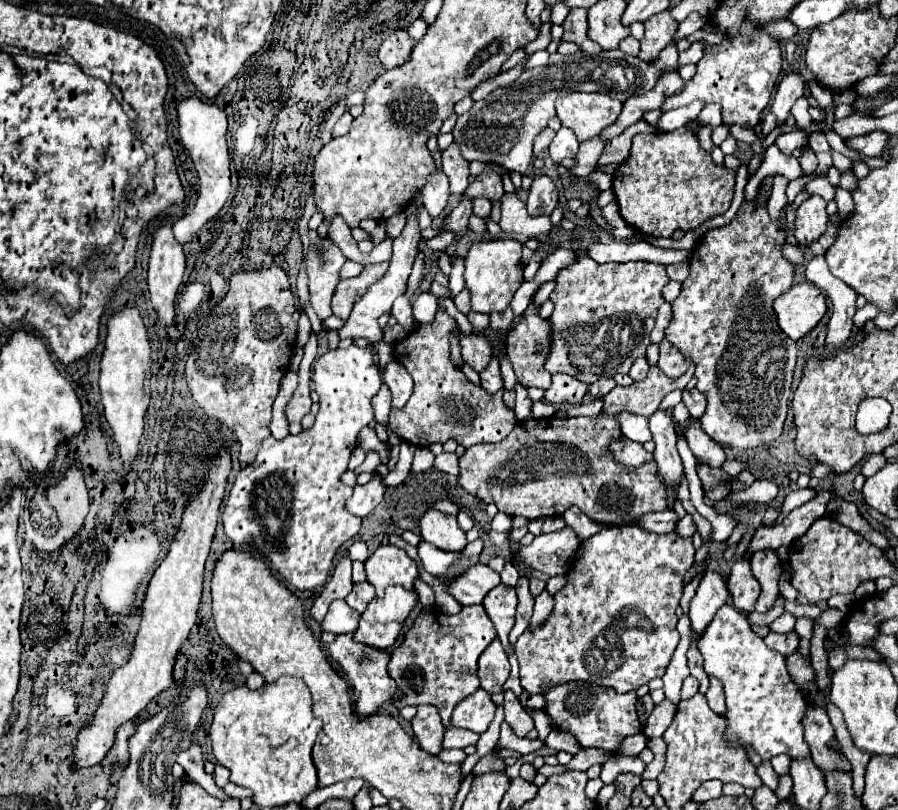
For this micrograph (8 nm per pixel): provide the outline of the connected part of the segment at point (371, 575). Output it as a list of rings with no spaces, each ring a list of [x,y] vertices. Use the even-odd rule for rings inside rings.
[[[395,545],[377,547],[377,551],[365,561],[365,571],[377,597],[381,597],[389,585],[413,589],[413,583],[419,577],[417,561]]]

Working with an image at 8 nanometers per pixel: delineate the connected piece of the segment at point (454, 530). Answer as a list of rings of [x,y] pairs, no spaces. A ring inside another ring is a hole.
[[[427,509],[419,519],[421,539],[435,545],[441,551],[461,551],[467,545],[465,533],[459,529],[455,517],[447,517],[441,511]]]

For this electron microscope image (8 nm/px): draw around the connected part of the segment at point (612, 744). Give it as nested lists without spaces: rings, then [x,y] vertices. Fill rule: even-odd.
[[[571,681],[565,685],[553,685],[553,689],[547,689],[543,697],[547,701],[545,713],[553,719],[553,725],[561,731],[571,733],[581,747],[597,747],[607,753],[615,753],[625,737],[641,731],[635,711],[635,691],[617,693],[615,689],[607,689],[587,681]]]

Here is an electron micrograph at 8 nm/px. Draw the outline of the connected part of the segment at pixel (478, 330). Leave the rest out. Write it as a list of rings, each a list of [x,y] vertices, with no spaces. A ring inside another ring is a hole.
[[[469,311],[467,319],[469,319],[469,323],[471,323],[475,335],[483,335],[483,331],[489,327],[489,315],[481,315],[481,313]]]

